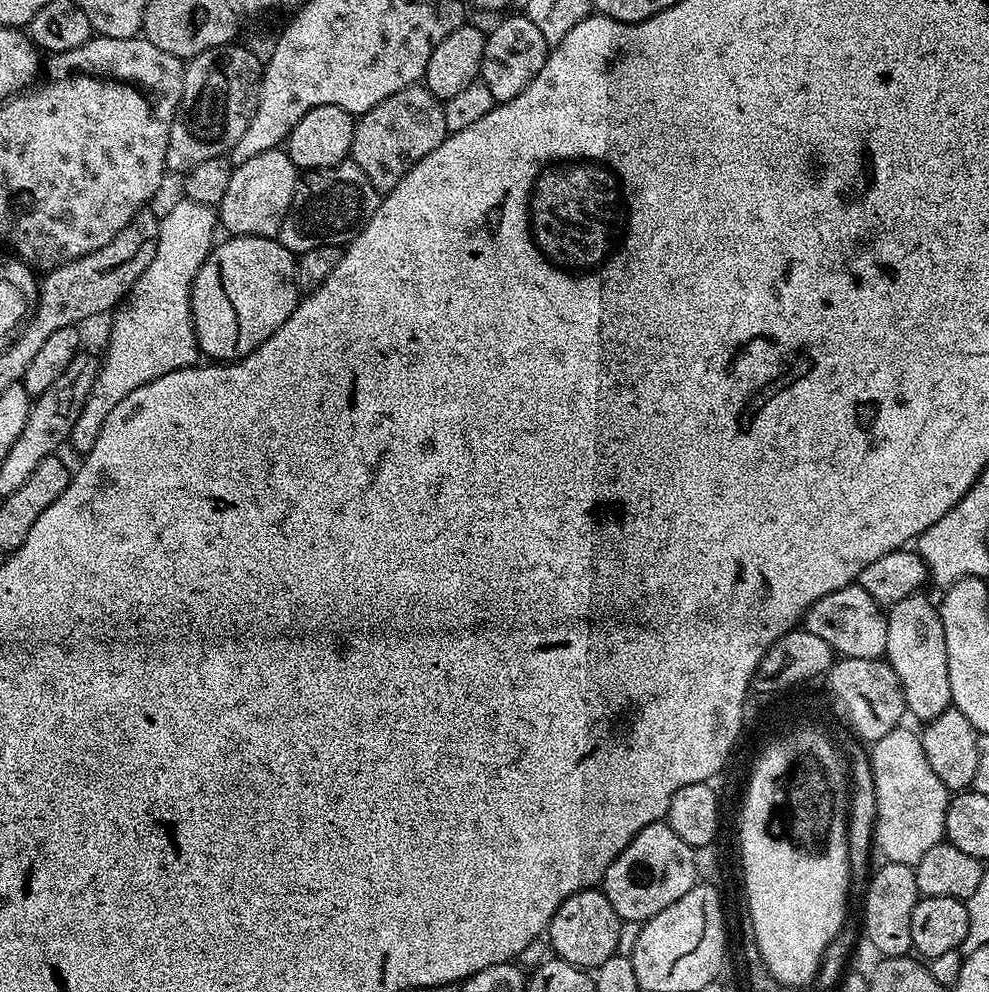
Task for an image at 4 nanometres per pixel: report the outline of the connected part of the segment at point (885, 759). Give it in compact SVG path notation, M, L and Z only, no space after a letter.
M907 726L890 730L886 738L875 741L870 748L874 794L877 796L877 814L874 844L885 861L894 864L916 865L930 850L930 846L945 839L946 810L950 793L930 770L922 750L919 735Z

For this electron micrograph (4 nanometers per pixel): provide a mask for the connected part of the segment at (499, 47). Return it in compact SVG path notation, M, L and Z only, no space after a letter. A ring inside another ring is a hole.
M526 14L508 16L501 24L496 24L485 35L480 79L490 90L493 101L503 102L522 94L530 82L542 70L550 51L550 40L544 37L545 29L539 24L530 22Z

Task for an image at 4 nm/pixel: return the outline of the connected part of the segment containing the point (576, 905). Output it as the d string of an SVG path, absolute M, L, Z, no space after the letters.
M603 891L579 892L566 898L566 902L558 906L551 922L548 923L546 939L551 951L559 959L585 970L597 970L608 958L617 955L621 923L620 916L614 910L614 906L610 906Z

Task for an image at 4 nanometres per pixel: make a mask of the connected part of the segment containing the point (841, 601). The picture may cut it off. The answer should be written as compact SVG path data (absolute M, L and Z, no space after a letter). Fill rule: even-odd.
M859 583L846 586L842 590L834 590L834 594L826 594L826 598L818 598L818 602L814 602L814 606L810 606L804 613L802 621L803 631L818 634L818 638L822 638L832 647L833 653L841 657L870 658L871 660L879 660L884 656L887 625L885 609L877 600L870 598L870 594L866 594L866 590L862 590Z

